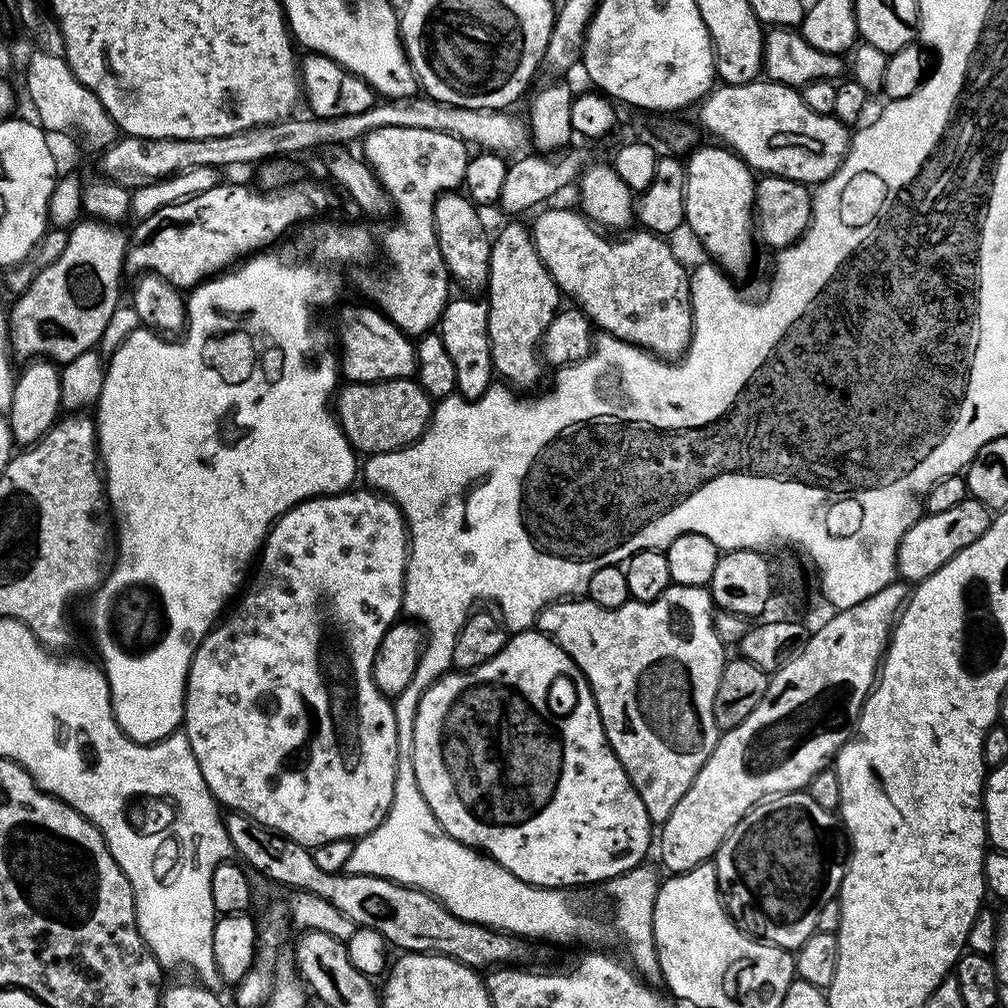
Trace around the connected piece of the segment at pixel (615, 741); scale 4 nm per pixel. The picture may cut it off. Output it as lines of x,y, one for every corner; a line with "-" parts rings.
672,584
656,600
643,604
629,599
617,608
599,608
587,598
564,598
541,610
535,627
551,636
582,670
598,706
612,752
624,767
653,825
662,826
682,794
690,790
698,770
710,758
722,735
714,718
714,694
726,659
726,645
715,630
714,601
707,587

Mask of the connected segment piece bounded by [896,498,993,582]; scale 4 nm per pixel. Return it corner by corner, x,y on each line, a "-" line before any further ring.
965,498
950,510
941,513
928,512
921,515
919,520
906,530
902,542
896,551
896,571
899,579
904,582
919,582
934,574
954,554
958,554
970,542
982,538
986,530
992,525
993,513
983,504
971,498

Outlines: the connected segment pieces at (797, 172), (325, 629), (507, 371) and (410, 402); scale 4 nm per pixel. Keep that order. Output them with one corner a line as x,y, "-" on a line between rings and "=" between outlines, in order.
761,78
753,80
750,84
717,87
708,93
707,104
709,112
704,116
705,126
710,131
717,132
729,149
742,154
748,168
757,173
781,176
784,179
796,180
800,184
815,186
831,178
838,166
842,166
848,153
849,125
844,124
835,115
826,116
810,110
810,106
806,106
803,95
797,89
779,84
776,80
=
375,490
356,491
304,500
280,515
259,553
260,569
252,580
253,588
235,601
236,609
227,613
228,620
221,619
200,643
188,671
188,686
184,690
182,728
213,797
225,809
242,812
253,822
263,824
265,828
271,828
305,846
321,846
338,839
359,838
375,830
388,817
398,779
396,759
400,756
400,740
396,737
396,710
393,701
383,696
372,681
372,667
386,630
397,623
399,616
396,615
402,612
405,565
409,556
408,525
400,513
400,507
387,496
=
520,222
508,223
512,224
506,225
497,236
495,234
489,252
486,285
488,333
495,375
505,376
500,378
520,389
534,383
540,376
542,360
538,355
538,345
561,307
562,293
539,257
531,231
516,224
=
412,378
380,380
378,383
345,383
335,395
334,414
353,451
364,456
405,448
424,433
434,404
421,385

